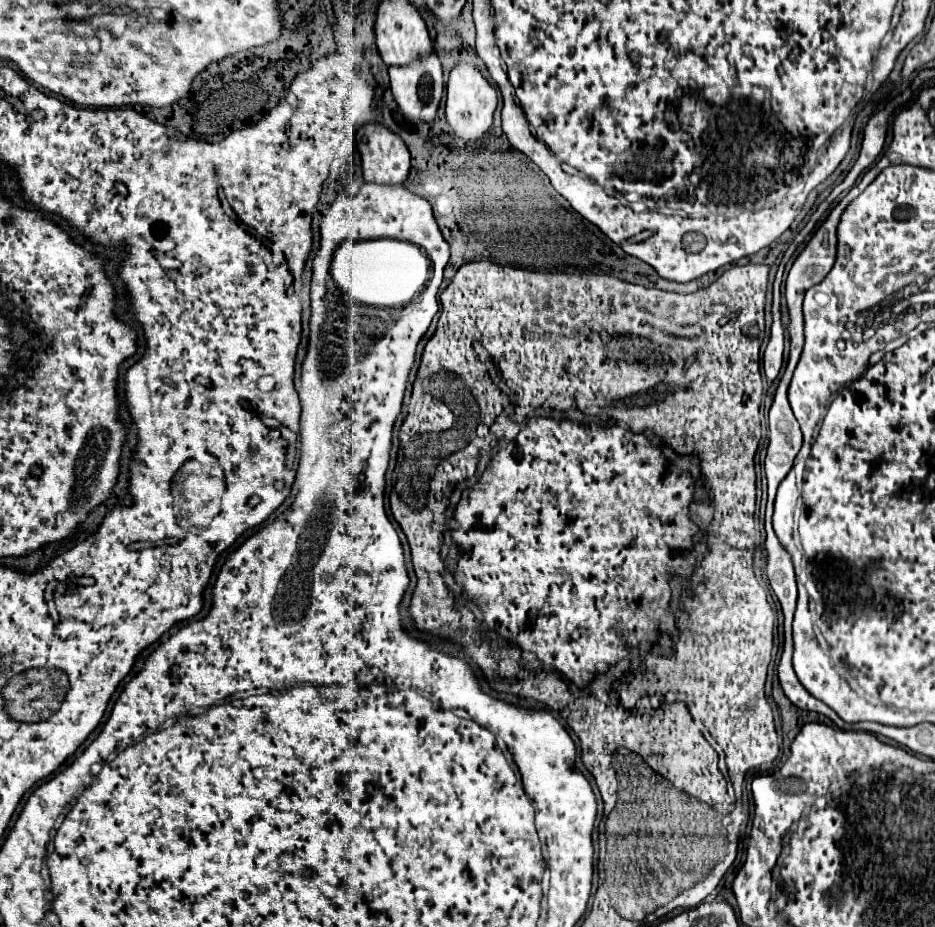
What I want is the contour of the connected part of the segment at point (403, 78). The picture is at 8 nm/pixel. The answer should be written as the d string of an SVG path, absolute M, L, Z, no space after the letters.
M430 54L426 58L420 60L412 60L406 66L390 66L388 68L390 74L390 86L392 86L392 94L402 110L402 114L410 120L410 122L432 122L440 104L440 96L444 90L444 80L442 80L442 64L438 60L436 54Z

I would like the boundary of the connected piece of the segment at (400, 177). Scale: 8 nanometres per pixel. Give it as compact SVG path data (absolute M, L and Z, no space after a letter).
M368 122L356 130L362 154L364 180L378 184L404 184L410 170L410 152L404 140L384 124Z

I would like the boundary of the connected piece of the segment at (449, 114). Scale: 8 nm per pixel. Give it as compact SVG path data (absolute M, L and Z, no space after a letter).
M456 62L448 80L446 118L452 130L460 138L482 138L486 128L492 126L492 114L496 110L496 88L482 76L482 72L470 62Z

